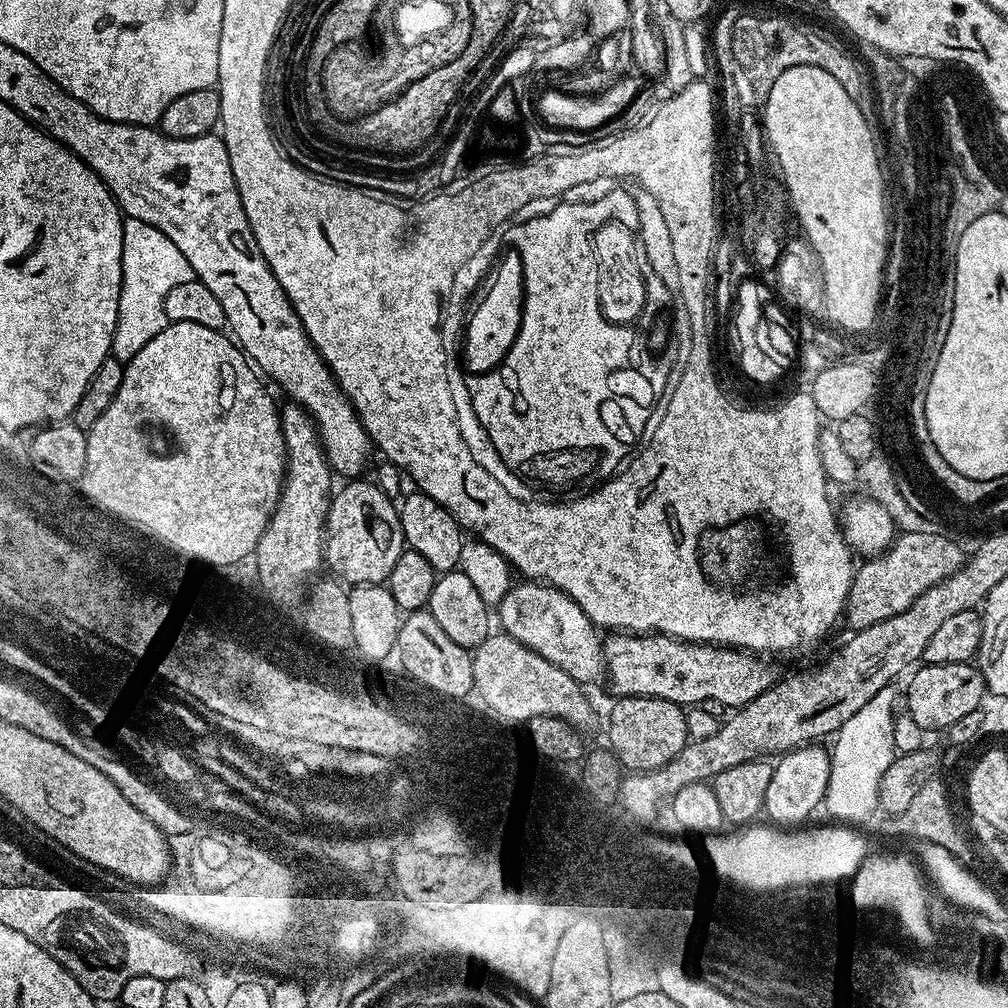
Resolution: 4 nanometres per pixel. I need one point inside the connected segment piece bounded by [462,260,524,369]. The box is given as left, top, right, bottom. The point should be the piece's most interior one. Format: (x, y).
(489, 329)

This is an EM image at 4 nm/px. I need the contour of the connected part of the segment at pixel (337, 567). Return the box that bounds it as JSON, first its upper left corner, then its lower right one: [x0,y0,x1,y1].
[326,479,406,586]

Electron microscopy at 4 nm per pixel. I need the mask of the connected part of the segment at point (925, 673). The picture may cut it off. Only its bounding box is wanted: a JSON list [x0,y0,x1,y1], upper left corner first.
[906,662,986,730]

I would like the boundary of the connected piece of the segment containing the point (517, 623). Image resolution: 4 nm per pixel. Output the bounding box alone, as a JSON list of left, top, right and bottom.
[498,582,605,686]

